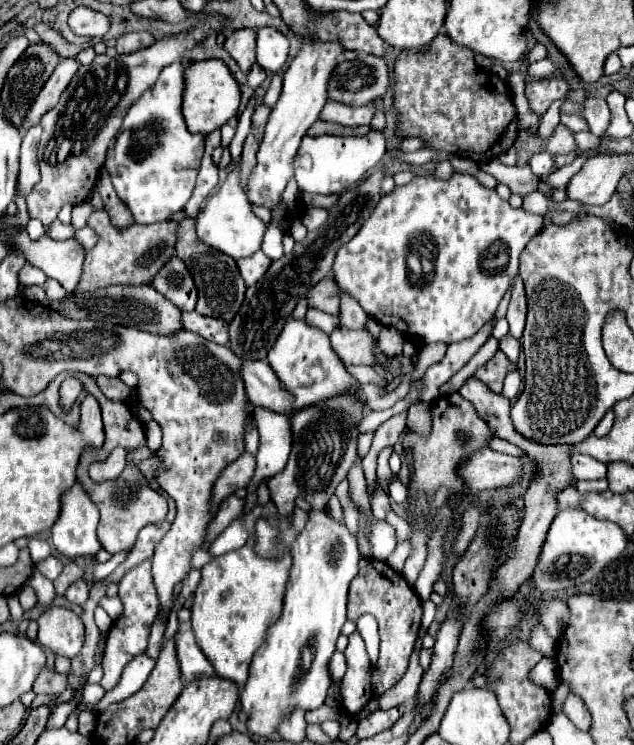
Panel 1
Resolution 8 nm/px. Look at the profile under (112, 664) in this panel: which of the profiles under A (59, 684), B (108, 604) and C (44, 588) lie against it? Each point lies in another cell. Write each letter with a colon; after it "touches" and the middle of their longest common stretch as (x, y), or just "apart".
A: apart
B: touches (122, 608)
C: apart

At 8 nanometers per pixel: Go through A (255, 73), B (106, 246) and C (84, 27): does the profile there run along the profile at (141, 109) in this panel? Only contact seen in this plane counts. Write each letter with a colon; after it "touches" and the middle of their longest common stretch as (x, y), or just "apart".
A: apart
B: touches (151, 223)
C: apart

